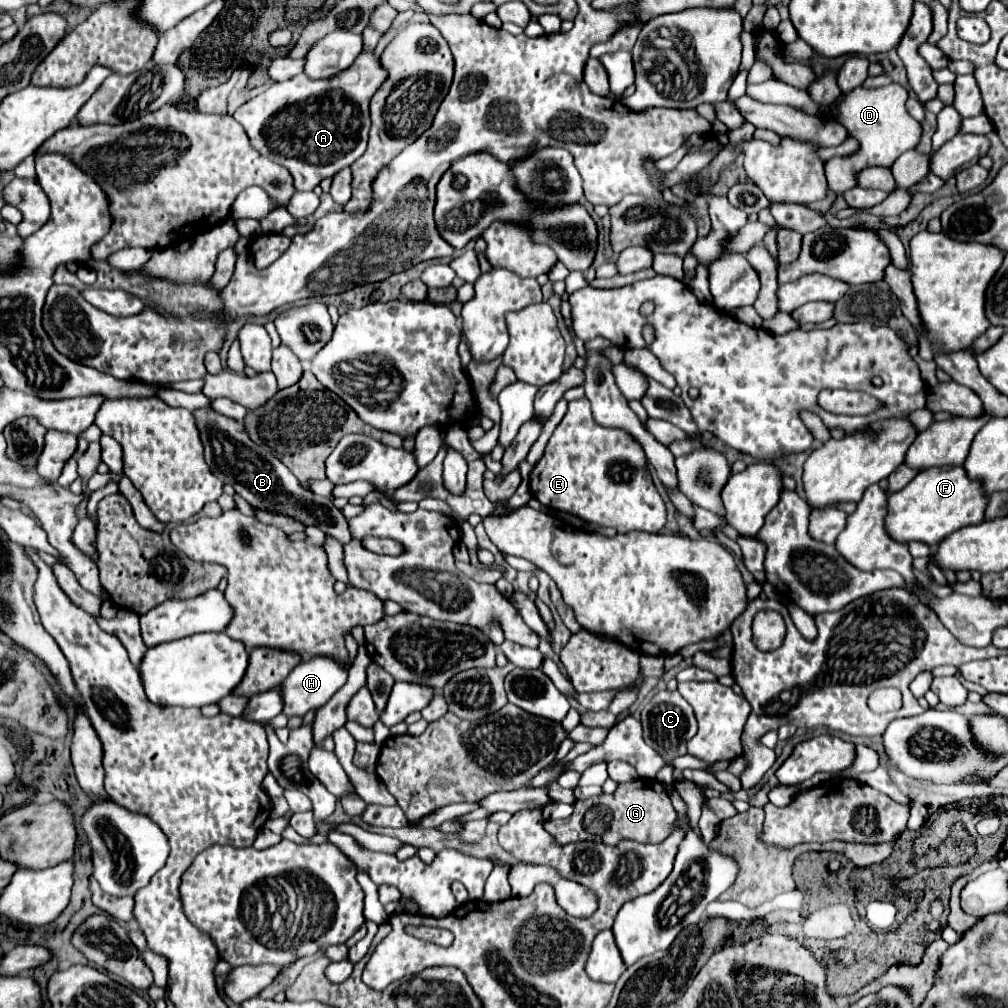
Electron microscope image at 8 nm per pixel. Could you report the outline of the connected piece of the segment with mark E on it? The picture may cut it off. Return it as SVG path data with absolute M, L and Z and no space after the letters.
M573 400L569 402L569 410L557 430L553 432L543 458L535 464L531 476L529 476L529 488L533 496L547 508L561 510L567 514L573 514L585 522L593 522L599 526L613 526L617 532L629 532L629 530L643 530L643 532L659 532L665 522L665 502L659 496L649 468L645 454L641 452L641 446L625 436L625 432L617 430L605 430L601 428L589 408L589 400Z

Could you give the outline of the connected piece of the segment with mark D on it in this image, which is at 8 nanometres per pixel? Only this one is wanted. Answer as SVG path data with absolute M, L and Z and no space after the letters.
M889 84L883 88L855 88L853 92L841 94L835 104L831 104L831 114L837 122L841 122L853 138L859 140L861 148L857 154L847 158L831 158L825 162L825 176L829 188L835 194L843 194L857 186L857 174L869 166L891 168L893 162L907 150L913 150L921 140L921 124L911 118L905 110L907 90L901 84Z

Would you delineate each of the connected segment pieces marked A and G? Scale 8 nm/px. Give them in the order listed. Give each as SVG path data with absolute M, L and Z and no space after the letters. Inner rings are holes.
M363 50L357 60L333 78L311 80L307 74L299 74L287 82L275 82L269 90L255 96L243 104L233 118L245 128L251 144L269 160L285 166L293 176L293 186L297 192L309 192L323 178L333 178L339 170L351 166L359 156L363 156L367 146L367 134L371 128L369 100L387 80L387 70L381 66L381 56L375 50Z
M637 778L629 784L621 784L615 794L601 794L591 796L587 800L573 802L573 814L565 820L549 820L547 832L555 836L559 844L569 842L593 841L605 842L615 846L621 838L631 838L637 842L663 842L675 826L675 810L671 806L667 790L649 778ZM585 812L587 812L587 826L585 826Z

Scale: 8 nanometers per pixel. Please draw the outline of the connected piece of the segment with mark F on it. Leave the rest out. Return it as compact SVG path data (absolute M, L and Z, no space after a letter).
M963 466L921 470L903 490L889 496L887 532L901 542L925 542L937 548L951 532L983 522L987 494L979 480L971 480Z

